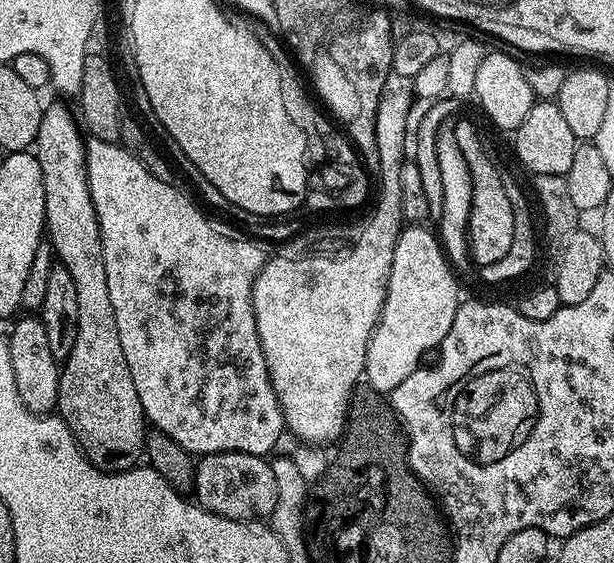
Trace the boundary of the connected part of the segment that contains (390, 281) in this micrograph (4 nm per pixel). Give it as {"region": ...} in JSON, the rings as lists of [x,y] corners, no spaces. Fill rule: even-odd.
{"region":[[[410,224],[399,233],[390,257],[390,273],[386,276],[386,299],[382,304],[382,314],[370,333],[370,342],[366,345],[366,359],[362,365],[364,382],[369,389],[383,396],[395,390],[412,371],[419,369],[422,357],[433,351],[441,343],[452,324],[452,316],[460,305],[458,286],[454,283],[451,263],[448,261],[437,237],[434,238],[422,224]]]}

